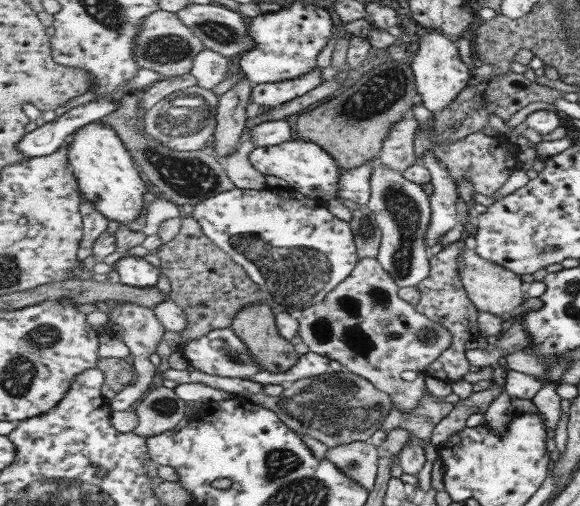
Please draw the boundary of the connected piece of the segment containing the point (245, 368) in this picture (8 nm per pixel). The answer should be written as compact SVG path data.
M233 327L216 329L202 338L191 340L181 346L181 351L191 366L206 374L246 379L255 377L265 370L263 364L253 355L248 343L240 338Z

